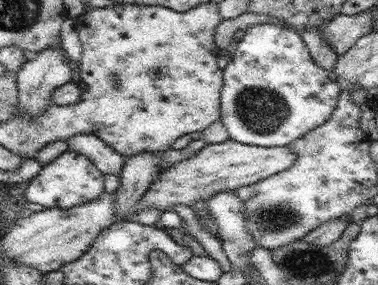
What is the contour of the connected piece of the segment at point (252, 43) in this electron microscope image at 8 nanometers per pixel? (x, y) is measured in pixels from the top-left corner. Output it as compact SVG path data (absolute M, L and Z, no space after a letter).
M276 24L248 28L222 74L220 122L228 138L242 146L290 146L310 130L316 130L316 126L328 122L342 90L332 70L316 66L302 36Z

